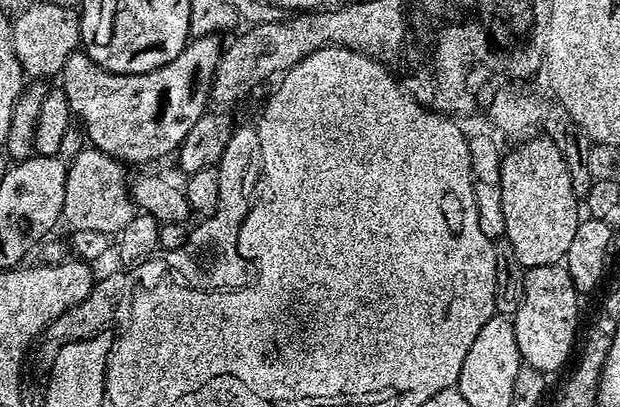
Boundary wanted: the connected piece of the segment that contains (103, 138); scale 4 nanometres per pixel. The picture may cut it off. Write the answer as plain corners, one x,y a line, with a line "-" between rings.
201,35
192,38
186,49
169,65
153,69
149,73
136,75
114,75
112,71
98,65
87,56
87,52
78,49
68,57
61,72
61,89
71,106
71,114
77,120
86,142
92,147
109,153
109,157
118,159
124,165
131,163
151,163
154,159
163,159
167,154
178,152
185,133
197,125
202,115
208,114
211,97
211,82
219,64
221,43
215,35

